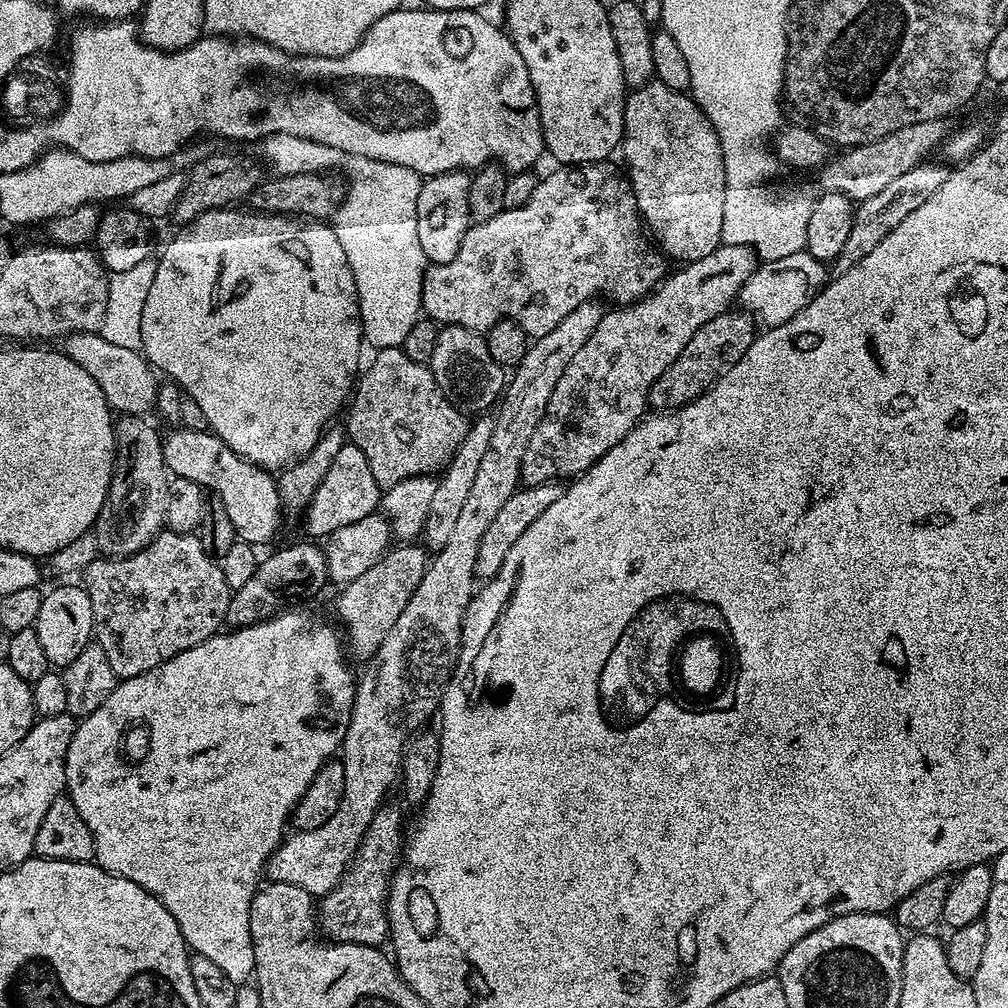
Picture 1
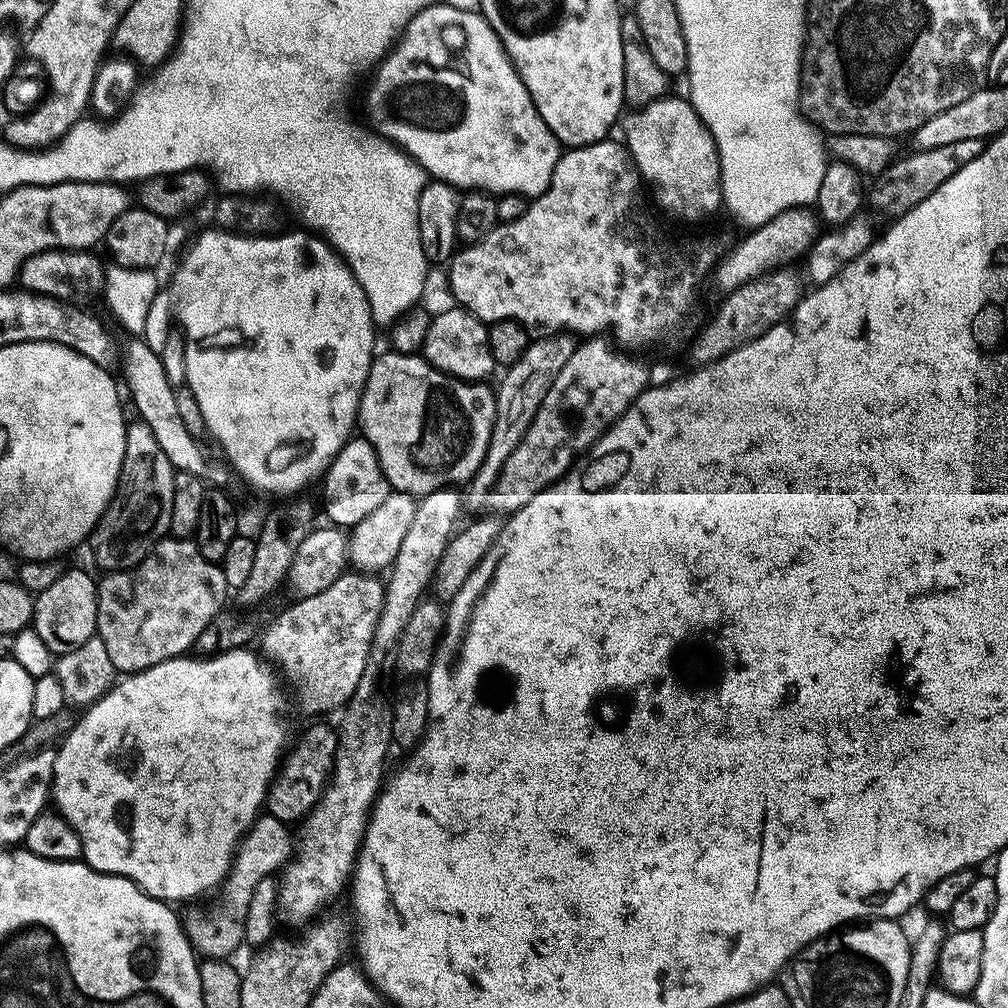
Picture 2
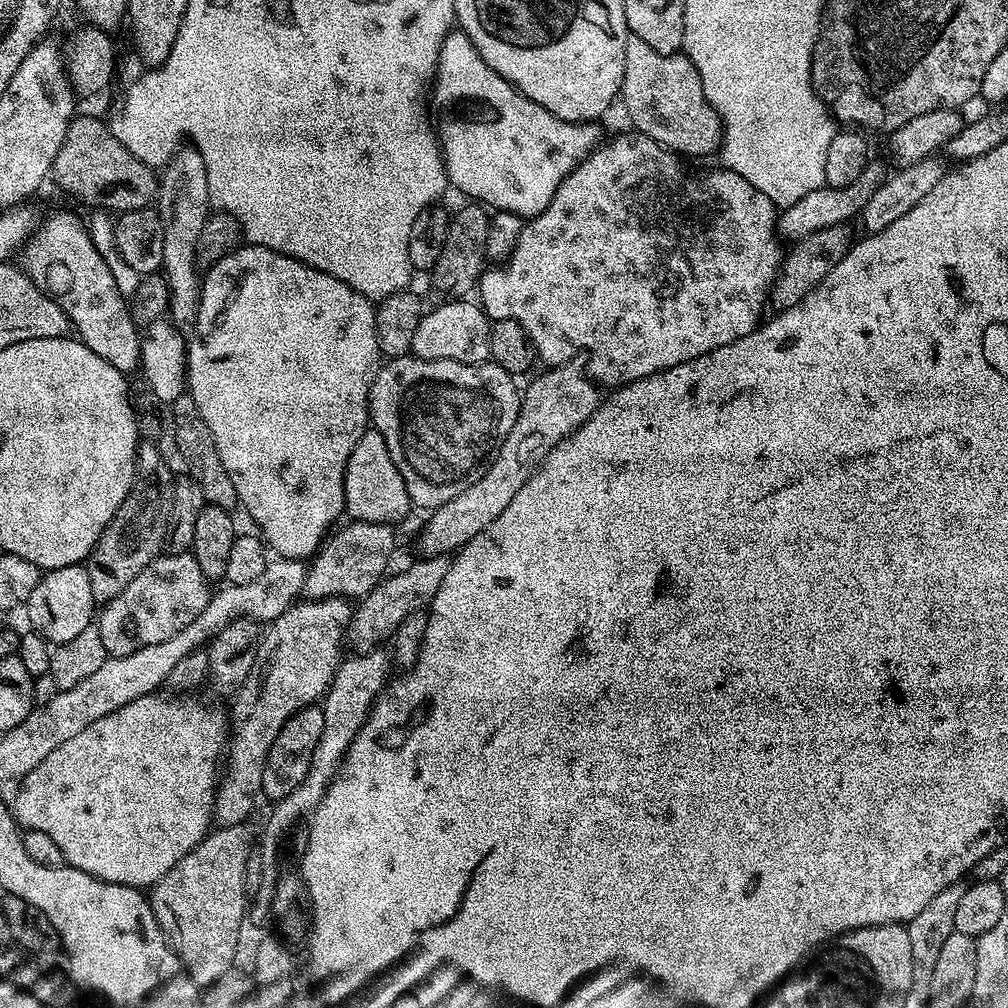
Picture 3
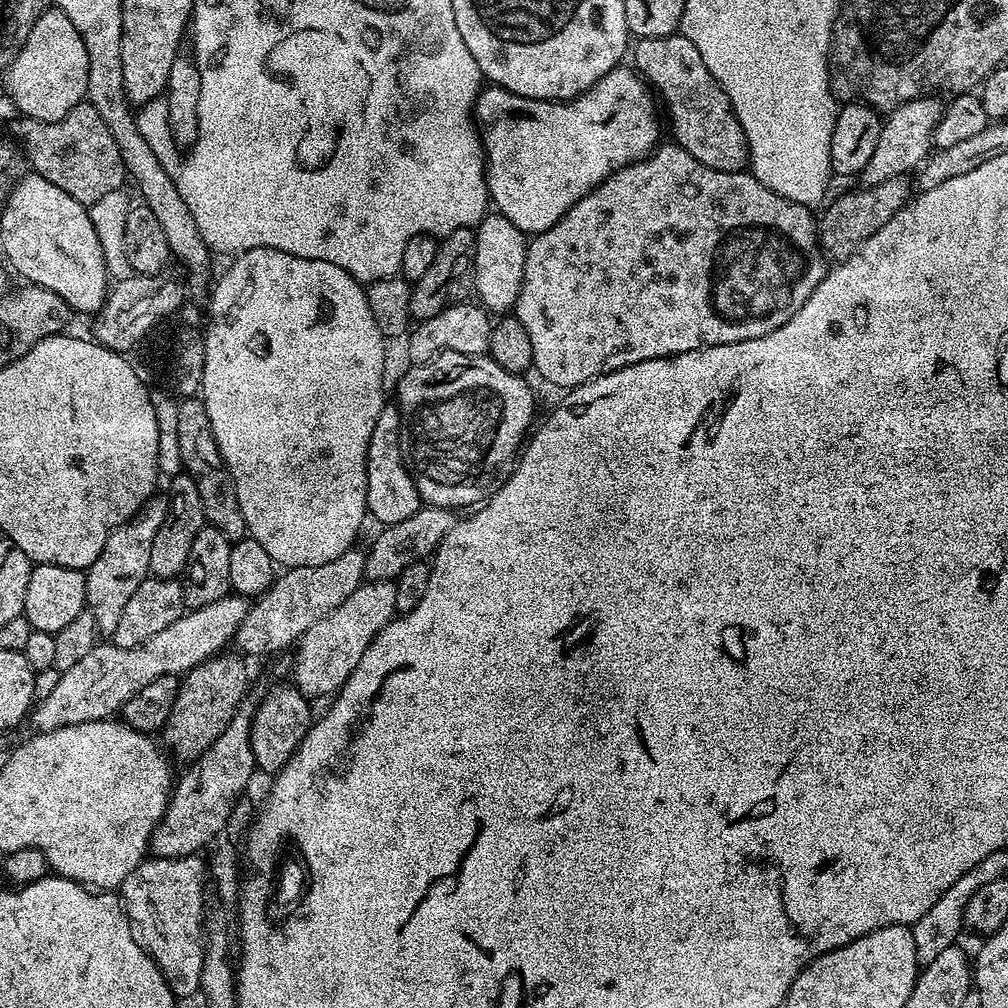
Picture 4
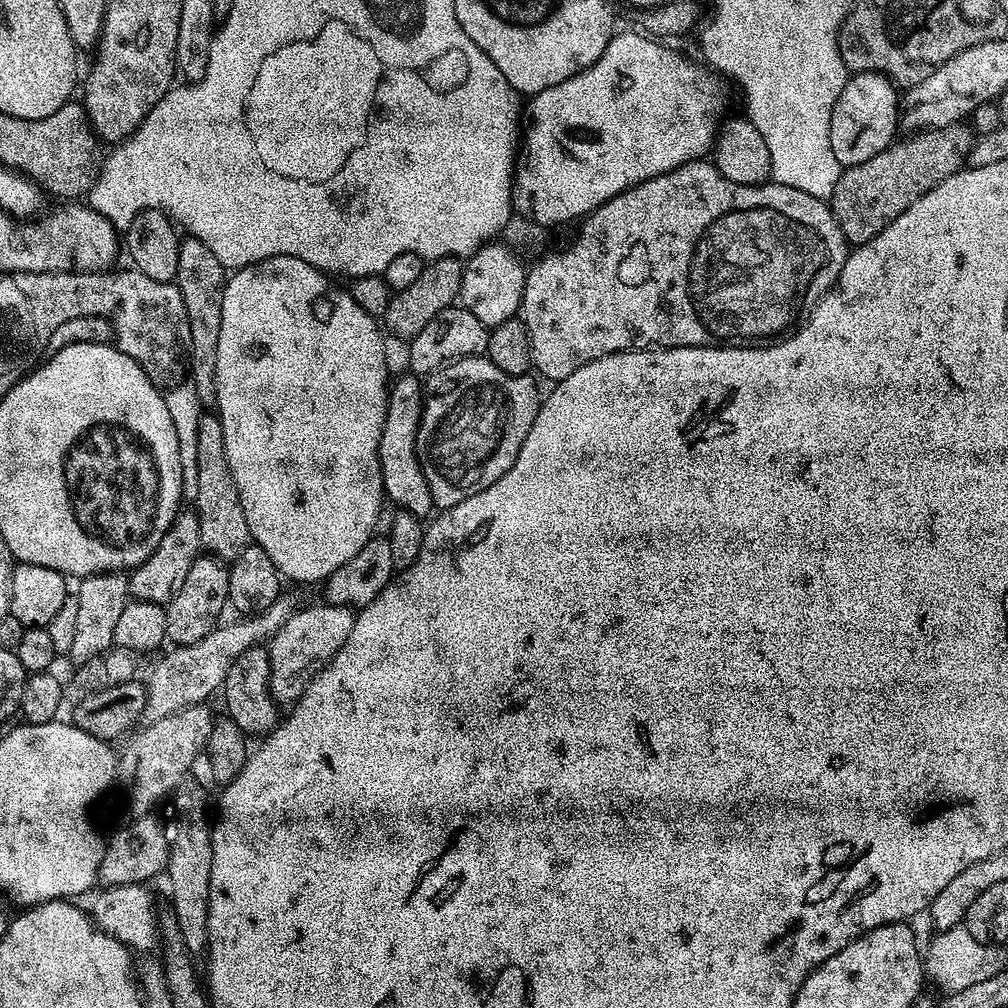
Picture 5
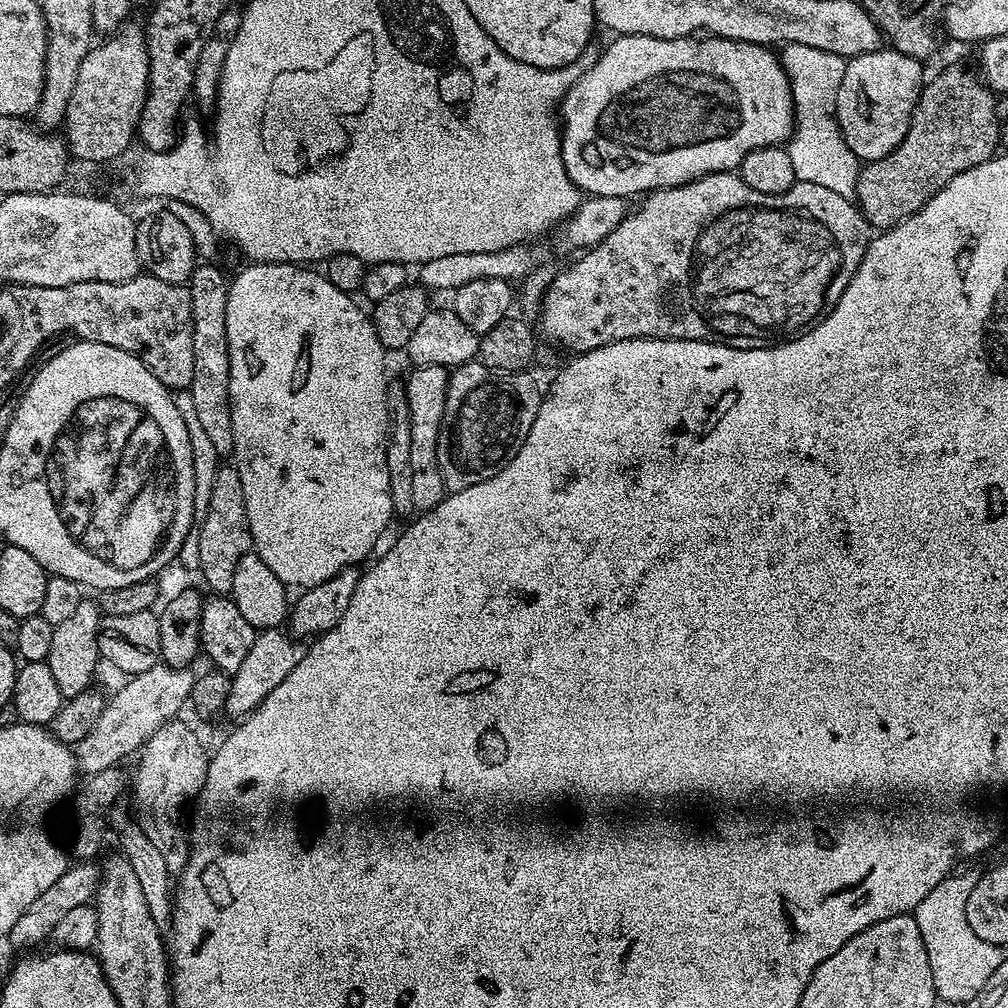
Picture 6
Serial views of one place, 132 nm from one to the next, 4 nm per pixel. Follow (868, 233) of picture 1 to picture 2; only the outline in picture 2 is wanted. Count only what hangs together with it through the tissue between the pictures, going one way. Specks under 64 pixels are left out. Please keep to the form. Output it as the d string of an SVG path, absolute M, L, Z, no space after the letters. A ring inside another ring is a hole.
M966 139L945 146L917 149L910 156L899 157L873 181L875 184L873 188L871 185L868 192L869 205L892 212L896 216L908 212L918 202L929 197L943 181L952 177L962 165L978 158L984 146L983 140Z

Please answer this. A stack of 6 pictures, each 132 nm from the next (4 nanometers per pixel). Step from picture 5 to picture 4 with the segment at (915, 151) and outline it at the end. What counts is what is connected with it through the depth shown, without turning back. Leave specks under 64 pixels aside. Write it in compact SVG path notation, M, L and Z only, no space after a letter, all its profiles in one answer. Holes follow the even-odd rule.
M895 176L886 182L859 186L853 192L838 197L832 205L829 203L823 209L824 217L821 215L818 220L820 247L825 257L832 259L833 256L836 262L850 258L850 254L870 238L870 234L882 230L882 226L886 226L886 222L890 222L890 218L894 218L894 214L908 203L910 191L907 183L909 181L905 177Z

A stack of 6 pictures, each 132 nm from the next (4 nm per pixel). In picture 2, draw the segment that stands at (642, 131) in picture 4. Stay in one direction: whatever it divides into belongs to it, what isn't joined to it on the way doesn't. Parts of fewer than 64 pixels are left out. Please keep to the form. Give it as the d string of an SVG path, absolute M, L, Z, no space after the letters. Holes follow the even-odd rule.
M437 2L426 10L412 17L412 21L404 28L404 33L396 41L394 50L380 61L371 77L372 85L368 88L368 116L371 127L381 136L391 140L397 148L403 148L413 160L416 160L432 180L443 180L453 184L458 190L475 190L489 194L518 194L535 198L550 186L550 178L554 174L554 166L560 161L562 145L551 130L542 122L542 114L534 106L522 78L516 72L511 58L506 54L502 42L494 34L494 30L484 21L479 11L468 8L455 8L452 4Z

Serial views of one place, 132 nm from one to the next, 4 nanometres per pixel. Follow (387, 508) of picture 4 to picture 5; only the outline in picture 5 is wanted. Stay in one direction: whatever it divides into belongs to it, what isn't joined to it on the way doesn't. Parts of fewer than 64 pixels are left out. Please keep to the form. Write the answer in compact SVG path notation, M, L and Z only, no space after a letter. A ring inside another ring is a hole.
M400 374L391 381L386 418L380 439L380 469L385 497L391 503L393 500L397 504L395 506L397 509L421 518L428 518L433 515L434 505L430 486L426 484L426 474L422 474L422 466L418 462L416 453L416 439L423 414L424 398L425 385L421 377L415 374Z

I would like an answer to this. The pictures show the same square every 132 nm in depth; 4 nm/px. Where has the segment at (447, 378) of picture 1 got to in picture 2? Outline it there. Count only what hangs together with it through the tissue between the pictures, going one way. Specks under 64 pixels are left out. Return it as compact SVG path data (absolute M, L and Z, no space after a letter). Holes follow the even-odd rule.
M451 306L445 312L440 312L431 317L429 329L423 344L422 355L428 363L432 364L439 372L447 376L457 376L460 380L469 382L484 382L488 375L498 368L496 359L490 354L488 341L488 325L479 320L467 308Z

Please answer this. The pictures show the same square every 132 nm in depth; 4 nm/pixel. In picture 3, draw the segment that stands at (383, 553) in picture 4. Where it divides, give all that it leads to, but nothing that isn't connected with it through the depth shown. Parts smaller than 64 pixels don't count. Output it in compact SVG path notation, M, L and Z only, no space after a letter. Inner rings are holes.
M569 362L549 367L544 371L548 372L542 373L537 380L530 381L528 389L526 387L523 389L518 418L514 422L514 426L510 426L510 434L506 434L504 444L500 447L500 452L496 455L496 461L490 466L490 470L486 470L486 474L482 474L482 478L478 478L478 482L474 482L474 486L466 486L466 490L462 490L462 494L458 494L458 498L446 502L429 515L432 517L429 518L428 525L420 532L419 555L421 557L448 556L463 548L466 542L470 542L470 538L482 534L490 526L490 522L494 522L494 518L498 518L498 514L502 514L502 510L506 510L506 506L510 506L510 502L514 502L514 494L518 494L518 490L522 490L522 486L526 486L528 479L539 468L541 462L552 453L552 449L557 448L565 438L572 435L574 430L583 426L600 407L602 403L601 389L593 383L581 365L579 368L575 362Z

